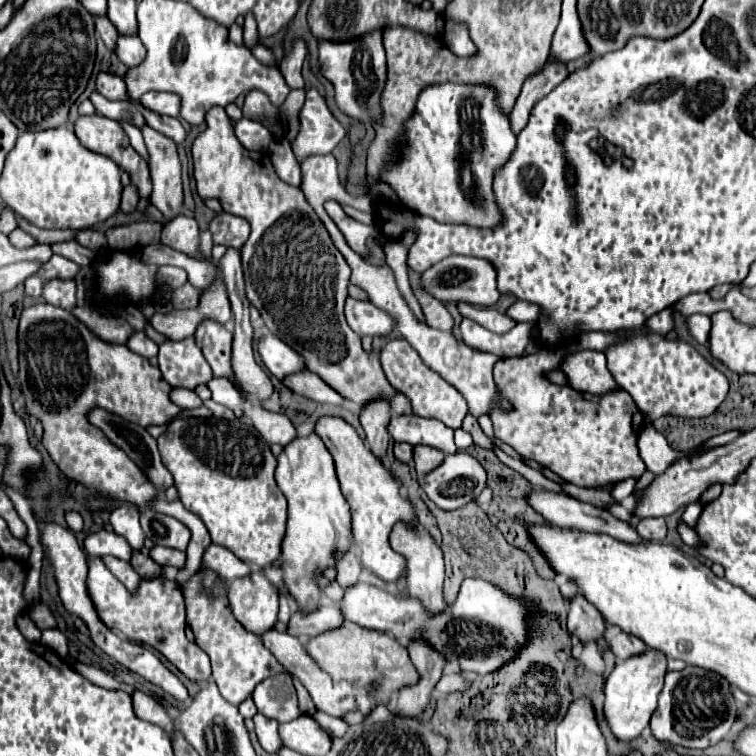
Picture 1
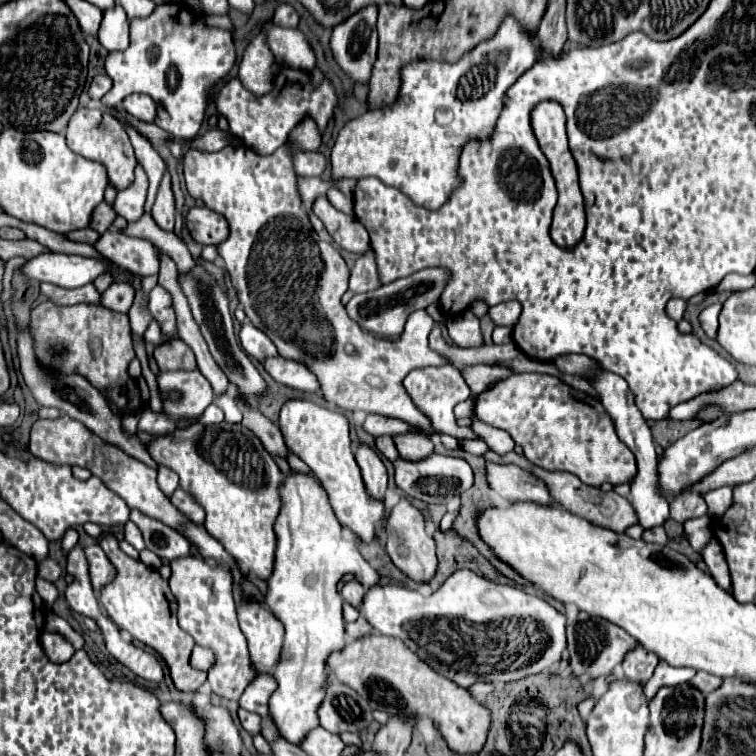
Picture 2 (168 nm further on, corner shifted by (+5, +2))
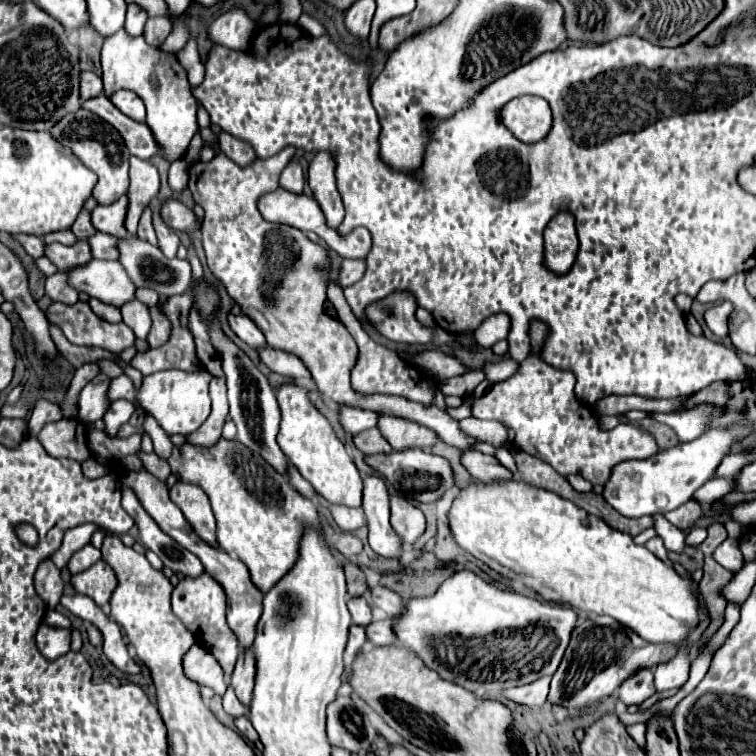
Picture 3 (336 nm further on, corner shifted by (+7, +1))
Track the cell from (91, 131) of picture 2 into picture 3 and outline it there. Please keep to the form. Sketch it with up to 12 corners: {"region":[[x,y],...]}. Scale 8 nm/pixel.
{"region":[[80,108],[50,132],[98,174],[94,198],[130,186],[128,148],[100,116]]}

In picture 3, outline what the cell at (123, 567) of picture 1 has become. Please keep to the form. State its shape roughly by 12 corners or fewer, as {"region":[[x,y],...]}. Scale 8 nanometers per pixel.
{"region":[[104,560],[74,574],[76,592],[108,604],[116,576]]}

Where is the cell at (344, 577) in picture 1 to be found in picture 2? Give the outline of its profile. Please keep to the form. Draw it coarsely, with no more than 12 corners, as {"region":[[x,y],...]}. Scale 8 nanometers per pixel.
{"region":[[358,581],[342,587],[344,601],[360,609],[366,589]]}

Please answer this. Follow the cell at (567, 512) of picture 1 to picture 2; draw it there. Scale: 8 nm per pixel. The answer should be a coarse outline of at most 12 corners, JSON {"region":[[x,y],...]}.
{"region":[[486,461],[490,502],[538,501],[550,493],[518,465]]}

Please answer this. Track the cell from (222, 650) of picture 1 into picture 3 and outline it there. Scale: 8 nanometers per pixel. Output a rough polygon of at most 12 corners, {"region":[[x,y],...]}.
{"region":[[208,574],[182,578],[172,612],[214,654],[226,678],[238,638],[224,588]]}

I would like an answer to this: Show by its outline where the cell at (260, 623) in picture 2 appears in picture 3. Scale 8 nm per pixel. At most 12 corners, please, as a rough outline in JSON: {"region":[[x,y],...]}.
{"region":[[242,648],[230,684],[250,704],[256,656]]}

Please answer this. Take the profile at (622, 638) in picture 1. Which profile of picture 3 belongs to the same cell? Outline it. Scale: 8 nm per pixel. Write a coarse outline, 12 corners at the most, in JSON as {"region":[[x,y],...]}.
{"region":[[650,668],[638,670],[618,688],[622,702],[642,704],[654,694]]}

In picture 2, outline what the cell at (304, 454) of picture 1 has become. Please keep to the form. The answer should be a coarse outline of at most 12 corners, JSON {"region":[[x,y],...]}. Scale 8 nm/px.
{"region":[[316,477],[282,483],[266,605],[284,625],[270,719],[320,727],[344,649],[338,581],[380,581]]}

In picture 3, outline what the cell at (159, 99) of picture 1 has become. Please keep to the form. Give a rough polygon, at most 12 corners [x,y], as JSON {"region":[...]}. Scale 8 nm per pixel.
{"region":[[130,90],[110,96],[120,112],[144,122],[144,102]]}

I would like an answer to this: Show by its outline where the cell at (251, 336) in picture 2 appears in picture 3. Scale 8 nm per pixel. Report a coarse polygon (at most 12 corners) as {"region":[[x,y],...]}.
{"region":[[228,316],[234,334],[248,346],[266,346],[264,334],[244,316]]}

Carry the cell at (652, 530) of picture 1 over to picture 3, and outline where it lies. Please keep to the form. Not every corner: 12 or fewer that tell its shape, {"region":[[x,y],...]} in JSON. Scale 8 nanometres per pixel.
{"region":[[660,536],[650,538],[644,544],[652,554],[668,560],[668,552]]}

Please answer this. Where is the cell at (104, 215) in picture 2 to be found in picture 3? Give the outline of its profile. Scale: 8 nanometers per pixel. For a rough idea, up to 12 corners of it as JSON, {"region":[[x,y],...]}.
{"region":[[82,210],[70,230],[78,240],[96,234],[90,212]]}

